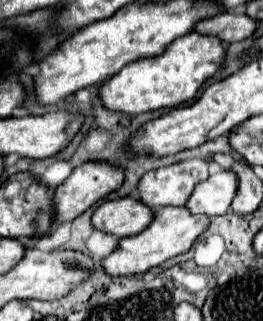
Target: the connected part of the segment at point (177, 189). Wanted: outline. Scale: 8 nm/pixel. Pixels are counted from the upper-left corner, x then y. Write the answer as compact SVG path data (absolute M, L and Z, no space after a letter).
M190 159L168 167L160 167L148 171L138 181L136 199L150 209L164 205L180 207L184 205L184 201L188 201L188 193L192 193L194 185L198 181L204 181L206 177L208 163L204 159Z

